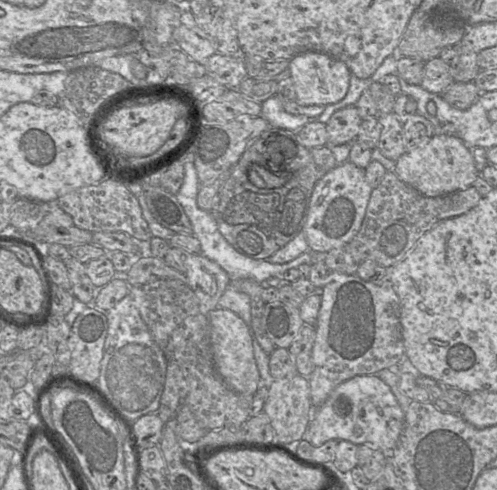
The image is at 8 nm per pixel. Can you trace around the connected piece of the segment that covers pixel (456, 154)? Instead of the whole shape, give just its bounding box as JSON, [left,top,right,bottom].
[395,135,480,197]

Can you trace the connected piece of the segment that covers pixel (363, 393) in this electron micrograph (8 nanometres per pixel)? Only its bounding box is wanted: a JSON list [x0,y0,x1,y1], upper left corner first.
[303,375,405,453]

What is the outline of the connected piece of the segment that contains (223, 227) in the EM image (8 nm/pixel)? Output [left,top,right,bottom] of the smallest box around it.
[210,127,337,259]

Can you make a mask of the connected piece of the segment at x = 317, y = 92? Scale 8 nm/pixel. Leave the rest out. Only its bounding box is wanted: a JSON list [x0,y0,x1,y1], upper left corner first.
[288,51,351,105]

